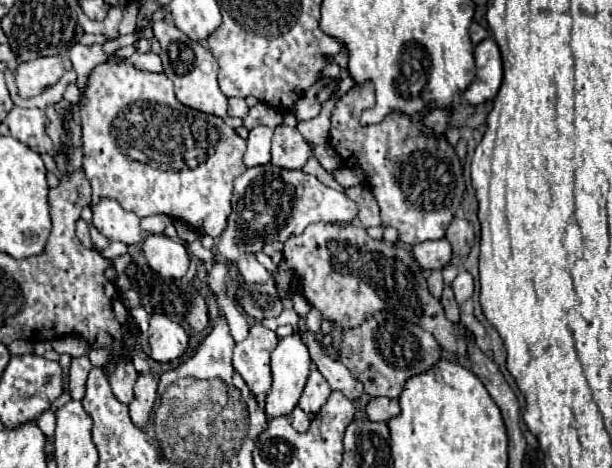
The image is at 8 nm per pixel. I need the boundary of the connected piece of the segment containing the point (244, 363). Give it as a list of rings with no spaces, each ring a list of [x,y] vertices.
[[[255,324],[251,326],[249,336],[243,342],[235,344],[233,352],[233,368],[241,374],[261,410],[265,410],[265,396],[269,394],[273,380],[269,368],[269,354],[277,346],[277,342],[279,338],[273,330]]]

